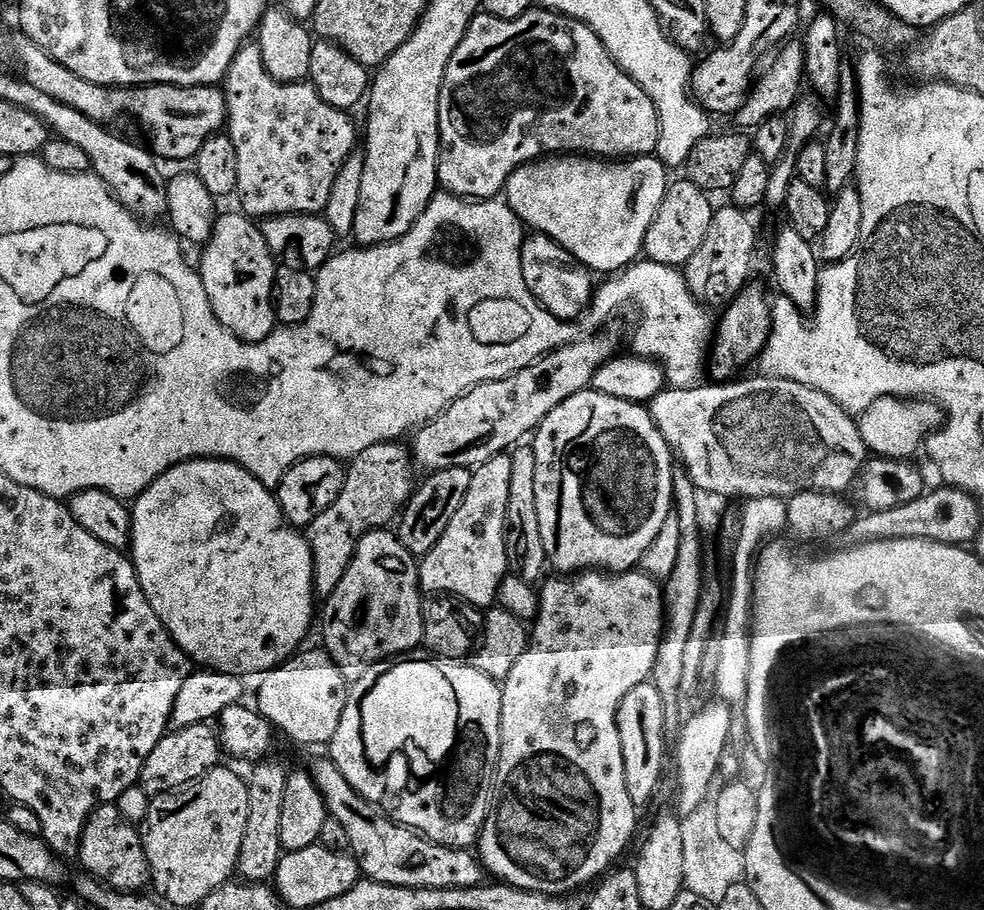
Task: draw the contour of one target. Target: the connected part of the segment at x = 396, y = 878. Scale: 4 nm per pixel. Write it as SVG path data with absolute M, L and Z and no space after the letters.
M330 759L316 760L310 767L312 780L318 786L318 790L324 799L324 805L328 807L328 815L342 824L346 830L348 848L351 855L356 857L356 864L361 873L367 879L374 882L382 882L386 886L406 886L407 888L429 888L430 890L442 888L479 888L485 883L486 873L480 857L475 851L467 848L447 848L428 840L425 836L407 828L405 824L398 824L390 816L384 815L376 805L370 803L346 778L342 778L342 770Z

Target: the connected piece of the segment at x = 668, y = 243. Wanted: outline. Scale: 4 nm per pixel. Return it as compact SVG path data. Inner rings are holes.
M687 178L669 183L668 192L662 198L662 206L658 206L658 214L654 222L650 222L650 230L646 230L643 255L662 266L683 269L698 254L698 246L706 242L706 234L710 234L710 222L714 204L711 204L709 193L703 192L694 182Z

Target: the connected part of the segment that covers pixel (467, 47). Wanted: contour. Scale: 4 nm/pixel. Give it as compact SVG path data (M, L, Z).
M541 7L513 20L477 14L470 22L458 50L454 50L444 84L440 87L440 160L436 164L436 179L445 193L473 202L494 200L507 189L508 179L516 169L541 159L545 154L583 154L589 158L650 156L658 146L659 129L658 110L654 110L654 102L650 102L646 90L642 90L642 86L638 86L634 78L630 78L619 68L606 46L602 46L598 34L594 34L594 30L590 30L590 26L586 26L581 20L572 20L559 11Z

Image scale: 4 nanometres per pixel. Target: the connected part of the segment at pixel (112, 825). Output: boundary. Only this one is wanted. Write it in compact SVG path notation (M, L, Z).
M100 804L90 814L82 830L78 861L91 879L99 880L105 888L113 892L143 893L150 884L148 859L144 843L140 837L141 829L136 828L120 813L121 805Z

